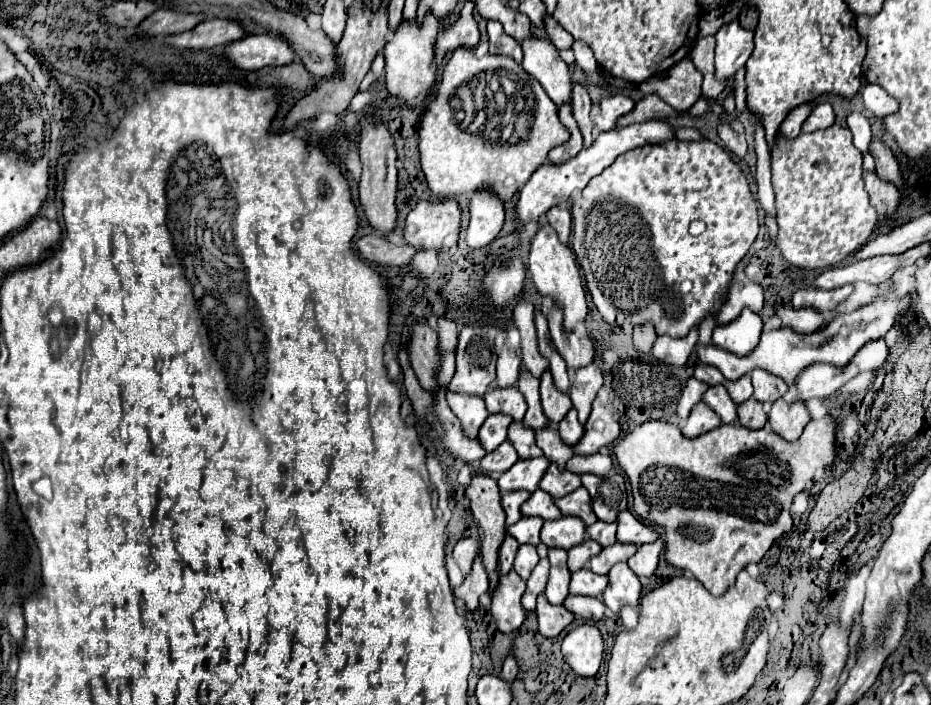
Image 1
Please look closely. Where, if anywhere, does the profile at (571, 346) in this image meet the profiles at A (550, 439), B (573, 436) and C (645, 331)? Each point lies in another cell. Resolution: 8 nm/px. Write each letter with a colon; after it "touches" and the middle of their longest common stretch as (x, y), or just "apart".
A: apart
B: apart
C: apart

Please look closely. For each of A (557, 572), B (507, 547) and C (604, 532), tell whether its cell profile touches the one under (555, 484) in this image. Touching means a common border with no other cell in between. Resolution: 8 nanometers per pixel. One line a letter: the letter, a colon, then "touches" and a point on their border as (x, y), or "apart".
A: apart
B: apart
C: apart

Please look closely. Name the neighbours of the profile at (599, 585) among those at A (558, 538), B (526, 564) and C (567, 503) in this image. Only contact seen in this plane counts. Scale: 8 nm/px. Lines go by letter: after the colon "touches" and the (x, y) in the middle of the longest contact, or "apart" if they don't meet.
A: apart
B: apart
C: apart

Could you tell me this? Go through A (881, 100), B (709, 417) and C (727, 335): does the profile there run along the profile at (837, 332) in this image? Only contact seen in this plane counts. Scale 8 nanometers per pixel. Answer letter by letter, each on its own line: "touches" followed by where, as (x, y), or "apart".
A: apart
B: apart
C: touches (737, 353)

